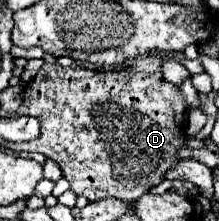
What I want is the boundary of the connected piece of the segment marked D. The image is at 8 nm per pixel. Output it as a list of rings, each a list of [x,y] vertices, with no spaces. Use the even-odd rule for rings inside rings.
[[[138,56],[128,68],[114,72],[96,72],[86,68],[62,68],[58,64],[44,64],[38,76],[24,86],[24,102],[18,116],[34,116],[40,120],[40,136],[22,142],[22,152],[40,152],[54,160],[62,176],[70,182],[70,190],[86,196],[90,202],[102,198],[120,198],[136,202],[152,184],[162,182],[168,168],[178,162],[176,150],[186,142],[186,104],[180,88],[162,80],[162,60],[156,56]]]

